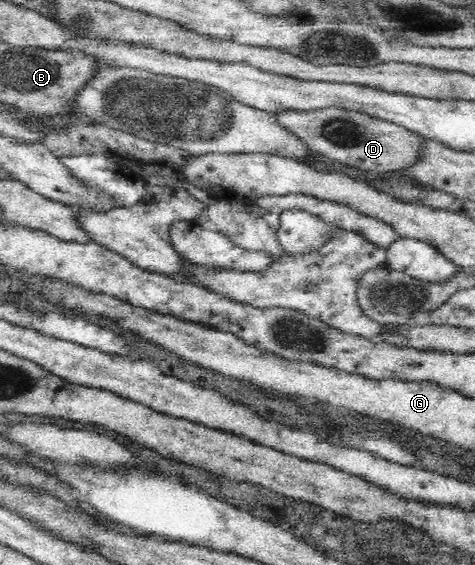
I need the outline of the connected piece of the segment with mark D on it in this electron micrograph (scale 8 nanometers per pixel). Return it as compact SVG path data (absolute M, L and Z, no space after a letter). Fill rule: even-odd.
M327 106L309 111L287 111L274 114L281 125L296 133L307 147L344 165L373 175L407 171L424 154L427 137L398 123L391 123L369 113Z

